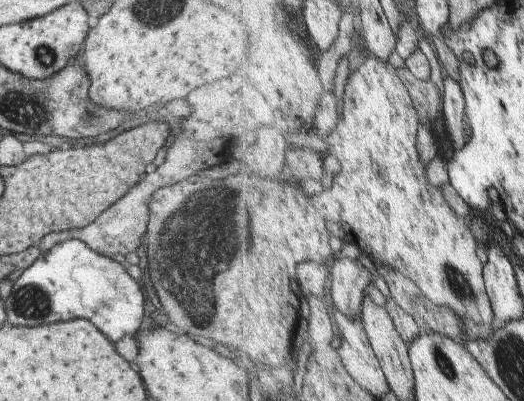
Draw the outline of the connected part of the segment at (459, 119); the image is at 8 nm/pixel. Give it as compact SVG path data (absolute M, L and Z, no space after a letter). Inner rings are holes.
M449 76L445 79L446 96L444 97L444 115L446 120L446 128L448 133L453 135L455 147L465 149L467 147L467 121L465 115L468 116L468 101L460 81L455 77Z

